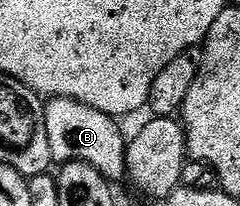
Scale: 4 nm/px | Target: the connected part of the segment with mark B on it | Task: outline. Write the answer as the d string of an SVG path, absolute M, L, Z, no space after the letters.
M54 97L46 103L46 128L48 129L48 149L55 164L83 163L92 165L96 173L105 179L125 180L127 136L122 136L118 128L119 120L112 115L100 113L78 101L65 97Z

